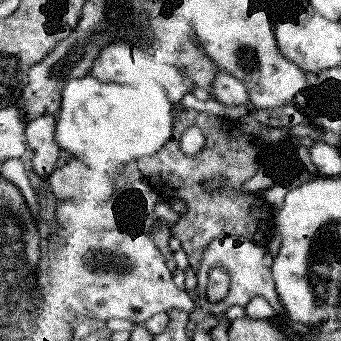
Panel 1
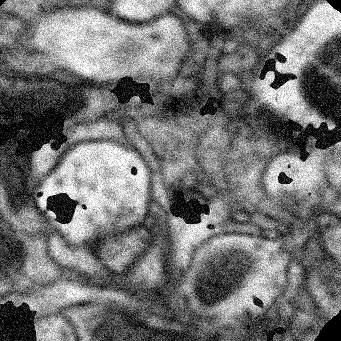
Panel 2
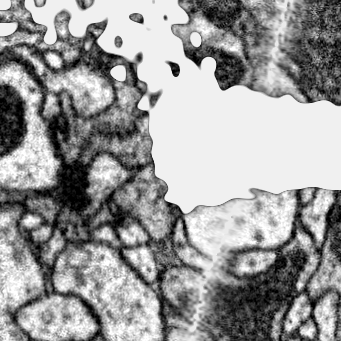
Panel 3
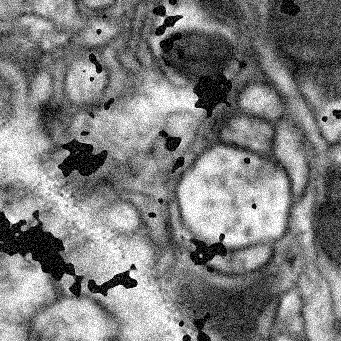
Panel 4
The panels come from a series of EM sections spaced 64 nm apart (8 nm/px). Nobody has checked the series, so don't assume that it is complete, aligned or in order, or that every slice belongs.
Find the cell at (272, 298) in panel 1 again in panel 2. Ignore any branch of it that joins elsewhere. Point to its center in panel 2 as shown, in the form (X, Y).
(299, 176)

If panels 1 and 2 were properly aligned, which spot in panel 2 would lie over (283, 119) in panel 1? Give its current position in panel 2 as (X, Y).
(197, 57)

